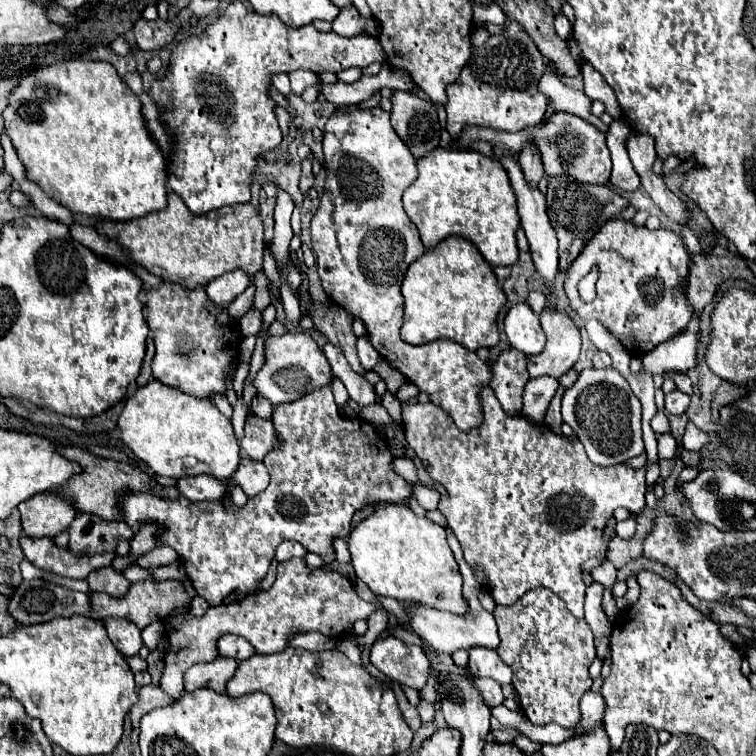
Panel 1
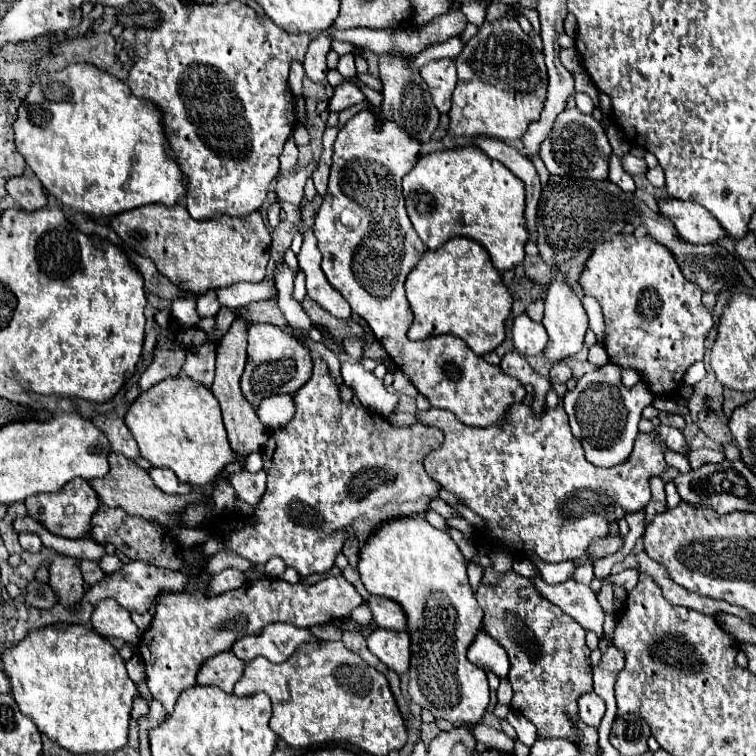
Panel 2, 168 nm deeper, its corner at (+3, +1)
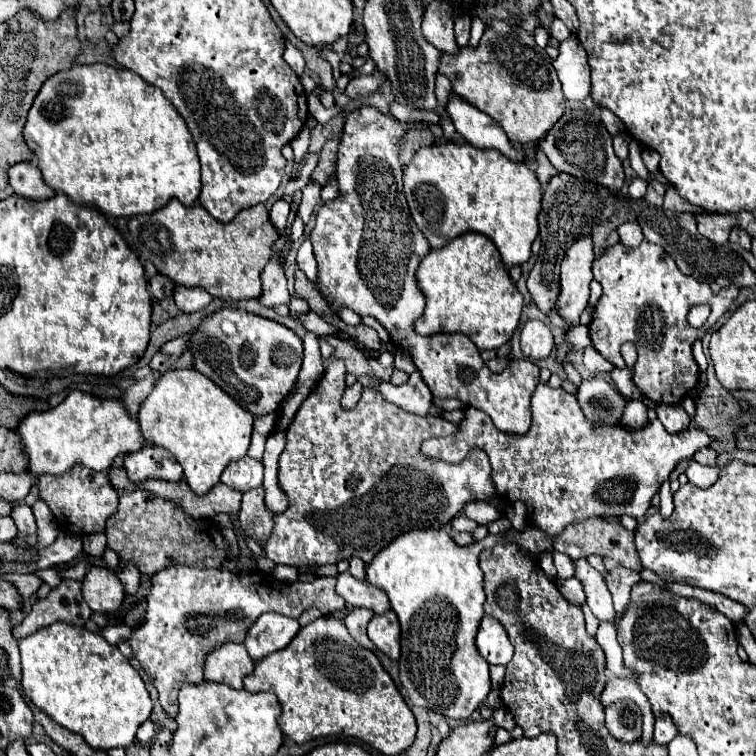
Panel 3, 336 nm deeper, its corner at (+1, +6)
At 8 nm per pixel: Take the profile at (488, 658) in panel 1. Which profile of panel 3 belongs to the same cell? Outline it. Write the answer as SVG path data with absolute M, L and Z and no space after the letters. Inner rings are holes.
M484 615L480 629L478 629L478 639L476 645L486 657L488 663L498 663L498 665L508 665L512 659L512 643L508 639L508 633L502 623L498 623L494 617Z

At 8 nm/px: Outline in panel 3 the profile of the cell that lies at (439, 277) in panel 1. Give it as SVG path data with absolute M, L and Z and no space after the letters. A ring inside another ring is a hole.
M464 233L456 239L452 239L448 245L444 245L438 251L430 251L418 267L416 273L418 285L426 295L426 309L422 317L416 321L416 333L420 335L436 335L436 333L464 333L472 339L472 343L484 351L484 349L498 349L500 345L508 343L520 323L520 311L522 311L522 295L512 283L500 253L496 245L486 239L486 235L480 233Z

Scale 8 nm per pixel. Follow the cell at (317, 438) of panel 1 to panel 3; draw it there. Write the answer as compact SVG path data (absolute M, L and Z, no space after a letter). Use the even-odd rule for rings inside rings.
M340 359L330 361L328 369L304 399L288 427L286 447L280 455L278 481L286 491L290 505L282 515L276 515L274 533L264 545L266 555L274 563L292 567L300 565L306 569L310 565L328 565L354 555L364 563L370 563L398 535L412 529L444 529L464 511L464 505L472 501L488 503L496 497L490 477L490 461L482 449L474 449L462 463L444 463L422 453L421 445L426 439L456 433L456 423L438 415L420 417L408 413L386 401L376 389L364 389L358 405L346 411L340 405L344 377L344 363Z

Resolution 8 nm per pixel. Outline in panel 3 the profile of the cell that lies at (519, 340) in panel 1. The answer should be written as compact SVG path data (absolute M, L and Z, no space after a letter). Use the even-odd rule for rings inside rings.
M528 321L522 327L520 345L528 359L546 359L556 343L552 331L542 321Z

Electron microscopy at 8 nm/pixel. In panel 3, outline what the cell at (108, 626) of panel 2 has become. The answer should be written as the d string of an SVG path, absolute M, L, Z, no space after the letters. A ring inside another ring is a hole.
M92 567L82 579L82 595L92 611L112 613L122 605L124 587L110 569Z

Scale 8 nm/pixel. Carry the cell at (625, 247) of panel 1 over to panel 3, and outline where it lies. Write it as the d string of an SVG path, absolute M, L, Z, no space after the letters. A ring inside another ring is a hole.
M642 241L636 249L616 243L602 257L594 261L594 279L602 283L604 295L592 313L592 323L588 325L594 349L606 357L614 367L626 367L620 347L632 341L638 349L638 361L632 369L634 385L654 403L682 403L684 395L696 387L700 371L692 357L690 343L704 337L718 317L726 313L732 301L738 297L740 287L726 287L718 295L712 295L710 285L696 281L676 269L674 259L656 243ZM698 303L708 303L712 313L704 327L694 329L686 321L690 307Z

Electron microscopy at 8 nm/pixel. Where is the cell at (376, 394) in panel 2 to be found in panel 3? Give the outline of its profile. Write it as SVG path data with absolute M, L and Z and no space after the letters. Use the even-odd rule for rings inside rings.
M412 373L408 383L396 387L392 383L386 383L386 381L380 381L380 379L370 379L370 377L358 377L358 381L364 385L364 387L370 387L374 385L382 395L388 397L390 403L410 411L410 413L416 413L416 415L428 415L430 413L430 407L432 407L432 393L430 389L426 387L426 383L422 381L420 373Z

